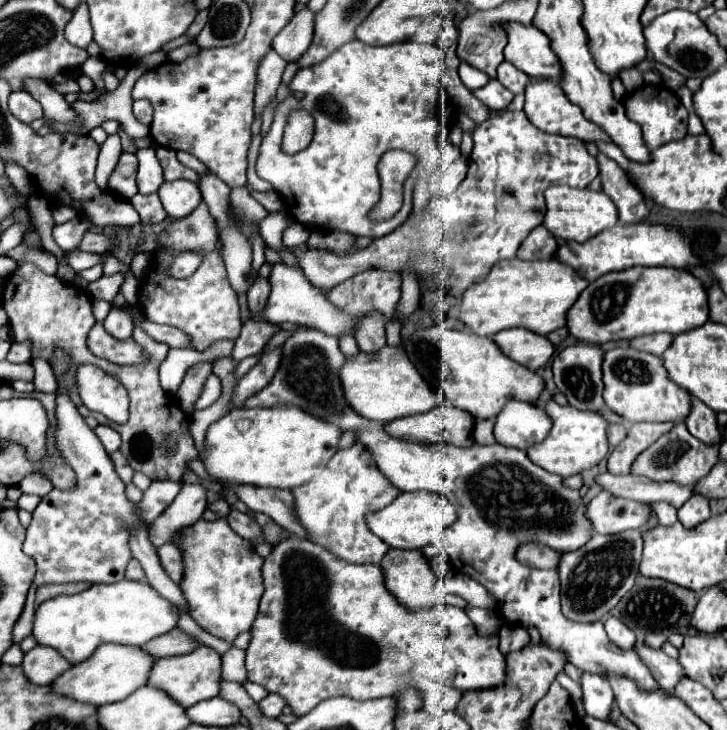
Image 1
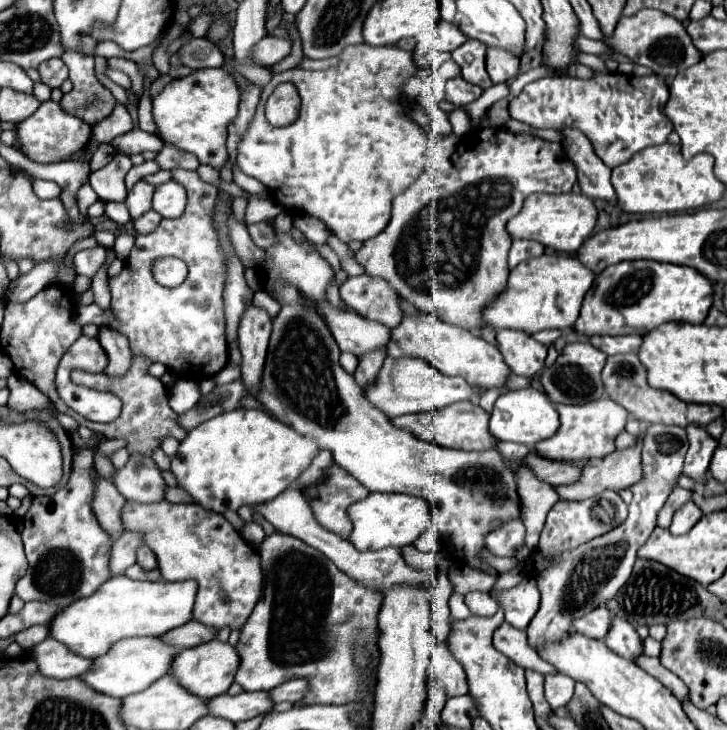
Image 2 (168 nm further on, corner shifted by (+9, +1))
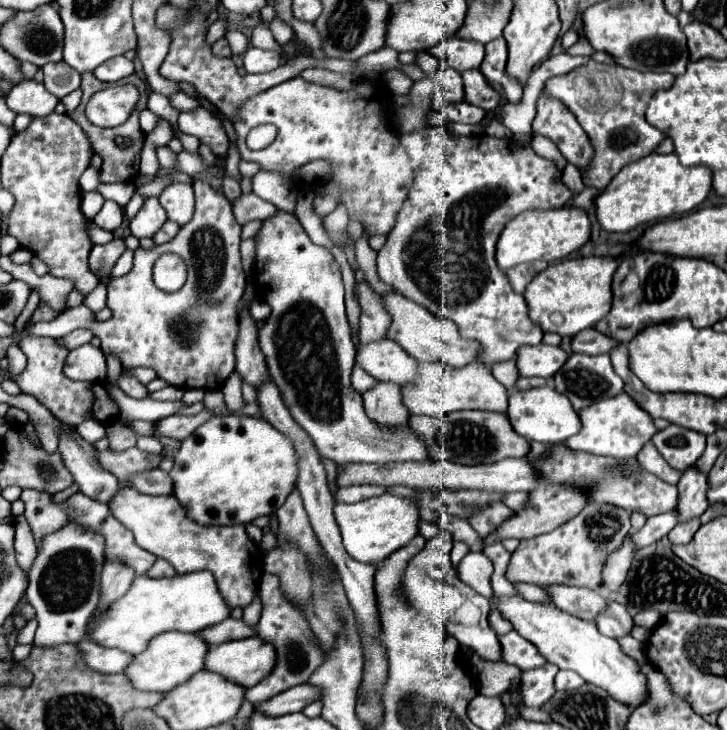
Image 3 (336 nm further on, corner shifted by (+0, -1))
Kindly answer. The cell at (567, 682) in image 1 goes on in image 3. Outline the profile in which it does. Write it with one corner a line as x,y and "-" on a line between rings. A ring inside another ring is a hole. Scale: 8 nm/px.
514,630
508,632
508,636
502,636
500,644
502,644
502,650
504,650
504,662
514,664
520,670
538,668
546,662
544,656
540,656
540,652
536,652
536,646
528,644
528,640
524,640

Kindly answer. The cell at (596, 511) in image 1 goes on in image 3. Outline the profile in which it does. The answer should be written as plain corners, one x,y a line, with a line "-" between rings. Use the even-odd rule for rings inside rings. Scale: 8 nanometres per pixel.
588,504
578,516
560,524
556,530
520,540
518,548
512,552
506,576
510,582
530,582
536,586
566,584
600,590
602,566
606,558
622,546
628,534
628,512
620,512
620,508
612,508
606,504

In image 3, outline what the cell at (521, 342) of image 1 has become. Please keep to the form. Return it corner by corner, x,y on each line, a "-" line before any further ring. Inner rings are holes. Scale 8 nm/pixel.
536,344
520,348
516,358
518,358
520,376
540,376
548,380
564,366
568,354
560,346

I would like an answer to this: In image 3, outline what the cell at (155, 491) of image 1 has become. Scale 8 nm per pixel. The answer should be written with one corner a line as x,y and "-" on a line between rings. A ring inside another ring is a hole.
136,446
122,450
122,452
116,452
112,448
106,448
106,450
94,448
94,456
108,472
112,472
120,480
120,484
126,484
128,476
132,476
134,472
158,468
158,464
162,460
158,454
142,452

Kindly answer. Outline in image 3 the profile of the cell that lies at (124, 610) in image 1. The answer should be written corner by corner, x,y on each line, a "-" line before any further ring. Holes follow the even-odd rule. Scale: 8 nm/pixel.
190,572
172,578
148,578
138,576
134,578
126,596
122,596
116,604
112,604
112,612
96,624
96,632
88,632
88,636
104,644
106,648
120,648
124,652
132,652
134,656
144,652
148,642
170,630
180,632
200,632
216,622
222,622
230,616
230,608
224,602
222,594
218,592
216,580
212,572

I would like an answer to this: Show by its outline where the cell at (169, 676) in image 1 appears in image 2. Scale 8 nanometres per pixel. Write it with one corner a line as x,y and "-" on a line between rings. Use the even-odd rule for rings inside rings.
215,638
215,640
205,642
201,646
179,650
171,662
169,672
185,690
199,694
199,698
209,700
209,698
215,698
215,696
229,690
229,686
233,684
237,664
239,664
239,656
237,656
235,648
231,644
223,644

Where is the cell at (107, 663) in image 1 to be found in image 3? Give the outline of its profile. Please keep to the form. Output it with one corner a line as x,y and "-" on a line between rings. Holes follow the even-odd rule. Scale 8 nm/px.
164,632
148,644
148,652
136,656
136,664
124,672
132,684
140,690
152,690
152,692
170,692
178,684
188,682
196,672
204,670
204,658
208,652
208,644
192,632

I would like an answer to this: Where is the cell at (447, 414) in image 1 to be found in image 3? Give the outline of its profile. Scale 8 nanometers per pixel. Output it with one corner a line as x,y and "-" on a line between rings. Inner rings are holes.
460,410
450,416
410,416
408,426
420,440
426,442
432,460
450,460
456,464
492,464
504,458
522,458
530,452
530,442
514,432
506,414
482,412
482,410

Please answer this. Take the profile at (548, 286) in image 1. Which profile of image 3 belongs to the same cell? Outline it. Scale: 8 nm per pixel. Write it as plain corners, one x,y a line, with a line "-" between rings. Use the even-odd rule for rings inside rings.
576,256
550,264
544,272
540,272
540,276
536,276
536,280
532,280
532,284
528,284
524,292
532,320
538,320
544,332
556,332
560,336
574,336
580,330
594,326
612,308
612,276
616,272
616,266
618,262
606,256

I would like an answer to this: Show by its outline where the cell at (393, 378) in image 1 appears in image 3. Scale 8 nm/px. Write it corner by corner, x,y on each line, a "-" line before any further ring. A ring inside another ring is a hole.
442,362
422,364
422,376
412,384
412,388
404,388
402,392
404,404
410,414
426,414
426,416
444,416
456,410
492,410
506,412
508,408
508,390
500,384
486,364
466,364
462,368
452,368

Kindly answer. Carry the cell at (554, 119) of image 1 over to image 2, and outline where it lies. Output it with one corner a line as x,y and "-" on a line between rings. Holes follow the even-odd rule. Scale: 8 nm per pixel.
601,74
595,80
567,78
541,78
523,88
523,92
509,102
511,118
531,128
577,128
593,144
595,154
615,168
627,162
643,148
667,142
673,132
673,122
665,116
663,108
669,100
669,86
663,76
623,76

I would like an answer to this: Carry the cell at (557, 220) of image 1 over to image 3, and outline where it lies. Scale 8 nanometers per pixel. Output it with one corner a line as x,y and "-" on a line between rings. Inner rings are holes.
572,206
556,210
534,210
534,212
522,212
520,216
512,218
502,232
496,242
496,262
498,268
506,272
508,268
524,262
534,262
534,260
556,262
578,252
590,238
590,220
584,210

